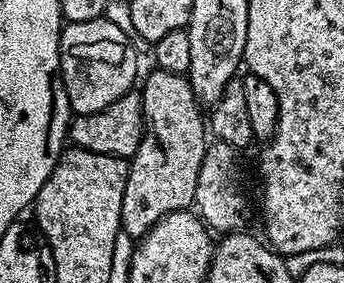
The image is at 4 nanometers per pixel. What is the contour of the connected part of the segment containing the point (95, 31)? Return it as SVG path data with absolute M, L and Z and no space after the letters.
M105 16L96 20L66 22L60 36L60 73L71 111L74 114L100 112L108 108L112 100L120 100L120 96L131 93L135 89L138 58L140 54L134 49L134 43Z

